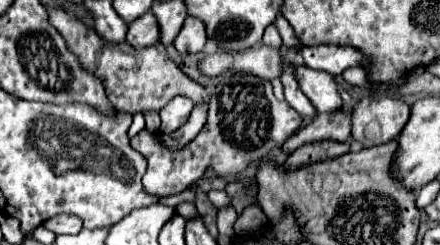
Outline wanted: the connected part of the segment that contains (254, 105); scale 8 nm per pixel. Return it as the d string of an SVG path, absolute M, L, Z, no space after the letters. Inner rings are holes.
M232 76L232 78L224 78L218 82L218 86L210 98L210 110L208 110L208 120L206 120L204 130L182 152L164 152L164 148L160 148L158 140L154 140L154 134L150 134L146 130L142 130L138 136L134 136L130 140L130 144L148 162L146 174L142 178L144 190L154 196L170 196L170 194L178 194L178 192L186 190L208 168L214 168L214 172L222 178L244 172L250 162L258 162L258 160L266 158L272 148L282 146L286 142L286 138L290 138L300 128L300 124L302 124L300 114L288 102L276 100L276 96L272 94L272 84L268 80L258 80L258 76Z

